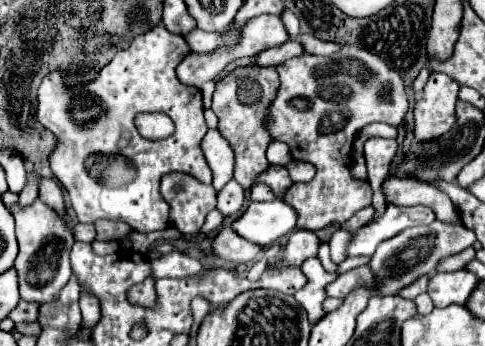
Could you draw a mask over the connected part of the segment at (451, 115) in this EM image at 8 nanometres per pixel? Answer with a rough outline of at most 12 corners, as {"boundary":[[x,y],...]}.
{"boundary":[[434,72],[416,102],[416,142],[456,124],[460,84]]}

